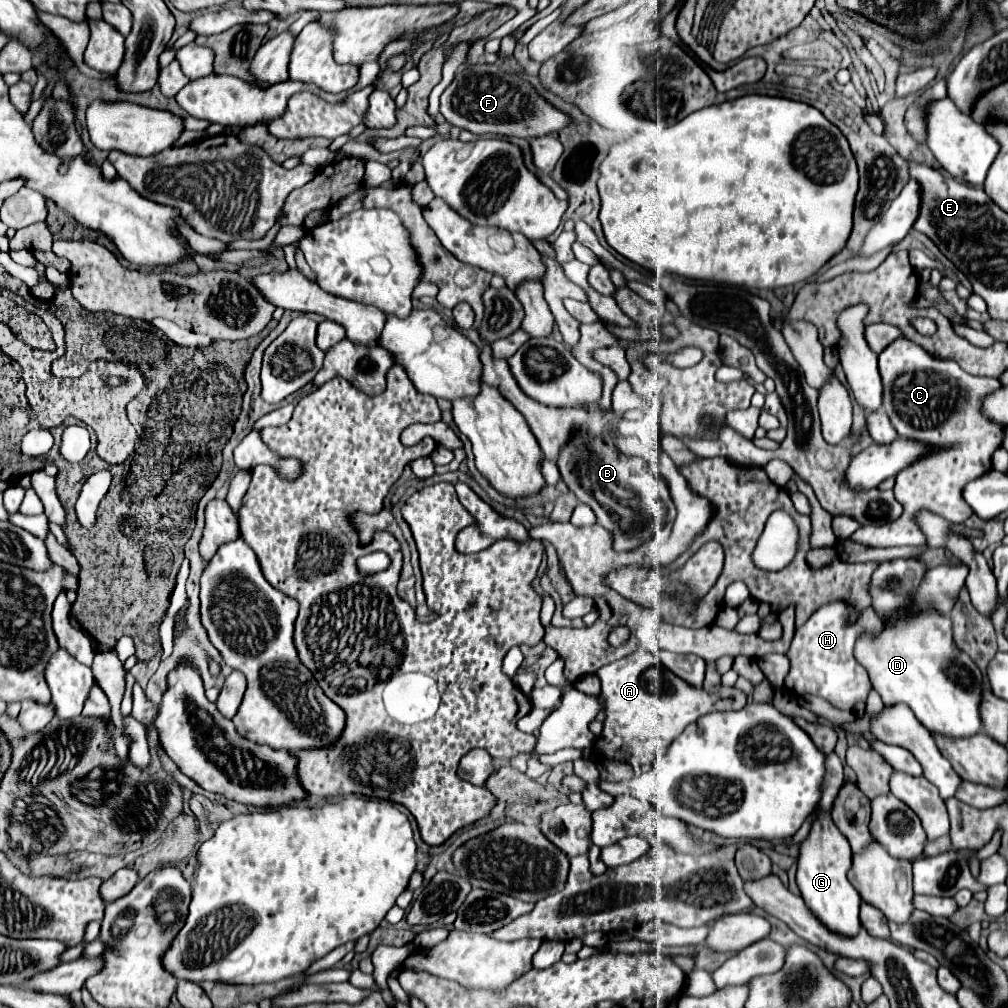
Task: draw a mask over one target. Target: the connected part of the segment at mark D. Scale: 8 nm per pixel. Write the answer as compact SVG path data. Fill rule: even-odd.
M896 559L896 561L880 563L876 567L870 579L868 593L872 597L872 609L882 619L884 627L876 635L866 633L858 637L854 645L854 657L868 671L872 687L880 693L884 703L888 705L906 703L914 711L916 719L930 731L934 729L948 737L972 737L982 731L982 721L978 715L982 673L976 667L976 663L956 647L952 639L952 621L948 615L942 615L940 611L934 611L934 609L910 611L910 599L918 589L918 585L914 583L920 583L924 579L926 569L926 566L917 559ZM902 583L912 583L912 585L906 587L906 591L902 593L900 591Z

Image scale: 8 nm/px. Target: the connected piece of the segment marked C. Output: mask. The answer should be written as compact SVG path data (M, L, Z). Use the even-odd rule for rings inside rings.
M904 336L892 341L878 359L882 377L882 407L894 429L900 437L914 437L916 441L938 447L938 451L898 473L894 495L904 507L902 517L890 525L872 527L872 531L868 531L868 527L860 527L850 539L866 547L924 545L924 535L914 523L916 511L928 509L952 523L964 523L972 515L972 509L962 497L962 489L966 483L992 469L992 453L1006 437L1006 425L988 421L980 407L982 399L1000 389L1002 383L998 379L970 375L952 359L932 357Z

